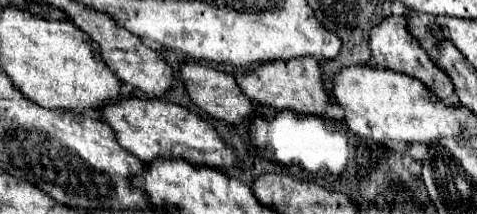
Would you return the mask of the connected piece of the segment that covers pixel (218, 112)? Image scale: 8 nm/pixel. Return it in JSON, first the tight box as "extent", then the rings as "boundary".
{"extent":[181,61,255,123],"boundary":[[[187,61],[181,65],[181,79],[185,81],[189,99],[215,119],[225,119],[227,123],[241,123],[245,119],[251,119],[255,113],[253,101],[247,99],[245,93],[237,87],[235,77],[231,73],[223,73],[213,67],[197,65],[195,61]]]}

